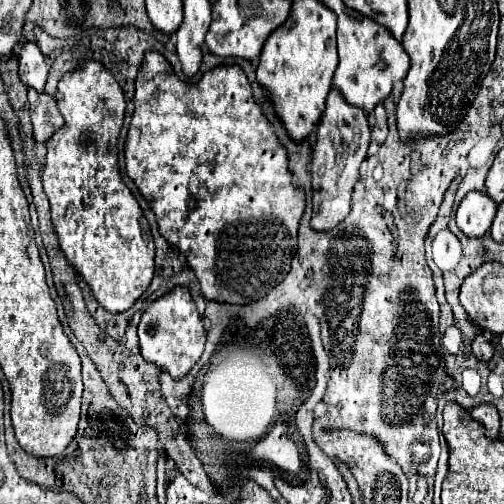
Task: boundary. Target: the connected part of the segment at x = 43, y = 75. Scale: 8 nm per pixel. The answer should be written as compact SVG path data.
M25 42L19 52L19 78L29 88L35 88L37 92L43 92L43 86L47 82L49 66L45 62L45 56L41 54L39 46L35 42Z

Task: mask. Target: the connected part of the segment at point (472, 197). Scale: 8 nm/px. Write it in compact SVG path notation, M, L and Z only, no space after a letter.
M469 192L457 208L457 226L471 238L481 238L489 232L497 204L485 192Z

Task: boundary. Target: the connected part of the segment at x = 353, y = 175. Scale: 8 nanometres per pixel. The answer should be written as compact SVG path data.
M335 88L329 92L327 108L317 128L317 144L313 148L311 160L311 186L313 186L313 216L311 228L317 232L333 230L341 220L347 218L351 208L351 192L359 180L361 162L367 156L367 146L371 140L371 128L367 114L341 100Z

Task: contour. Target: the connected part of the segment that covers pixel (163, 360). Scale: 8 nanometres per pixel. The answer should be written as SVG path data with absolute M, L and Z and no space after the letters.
M173 288L143 312L139 324L139 348L145 360L161 370L167 370L173 378L185 376L195 366L205 348L205 328L187 288Z

